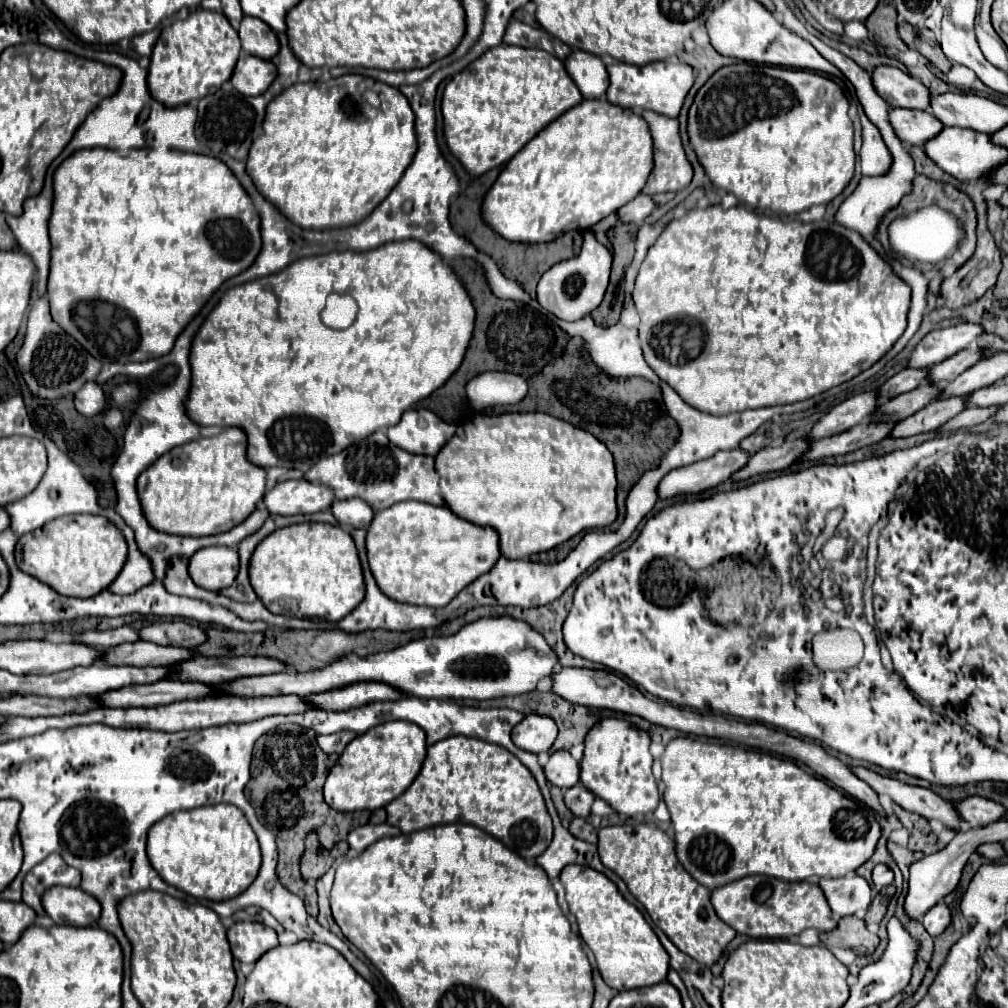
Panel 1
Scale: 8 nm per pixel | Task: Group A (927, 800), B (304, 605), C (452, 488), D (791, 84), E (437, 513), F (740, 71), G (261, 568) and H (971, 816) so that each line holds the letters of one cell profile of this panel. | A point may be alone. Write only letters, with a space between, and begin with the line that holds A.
A
B G
C
D F
E
H

